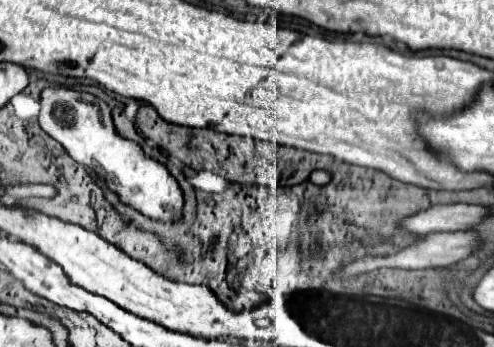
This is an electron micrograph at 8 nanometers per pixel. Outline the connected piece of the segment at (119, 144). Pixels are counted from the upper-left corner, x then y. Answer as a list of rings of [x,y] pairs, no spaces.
[[[45,88],[41,92],[39,126],[51,138],[55,138],[75,162],[91,168],[123,204],[131,206],[143,216],[149,216],[151,220],[181,220],[185,196],[177,180],[159,160],[149,158],[137,142],[117,132],[111,118],[111,108],[103,100],[69,88]]]

